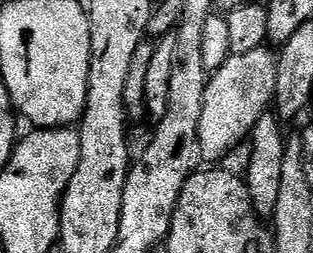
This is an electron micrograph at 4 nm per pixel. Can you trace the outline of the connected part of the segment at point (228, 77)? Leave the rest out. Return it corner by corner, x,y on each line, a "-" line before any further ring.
263,47
256,51
231,53
222,66
209,74
196,133
199,158
206,160
203,162
219,162
216,160
222,158
230,147
236,146
241,140
243,142
249,136
255,123
273,106
278,62
275,54
269,51
271,52
269,48

